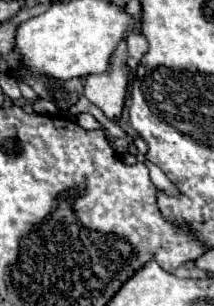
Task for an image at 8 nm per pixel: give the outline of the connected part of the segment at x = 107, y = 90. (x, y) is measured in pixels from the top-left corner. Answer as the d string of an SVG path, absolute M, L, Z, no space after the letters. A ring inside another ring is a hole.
M125 40L119 42L111 56L111 64L105 72L101 74L91 74L85 78L85 98L89 98L97 108L103 110L103 114L109 120L119 120L125 104L125 94L127 94L127 46Z

